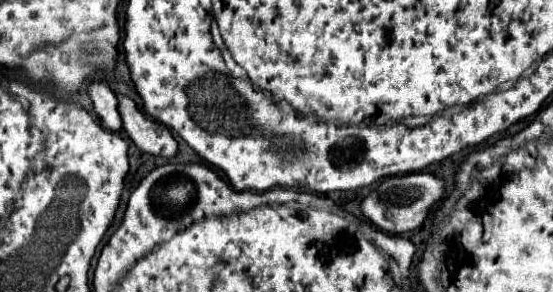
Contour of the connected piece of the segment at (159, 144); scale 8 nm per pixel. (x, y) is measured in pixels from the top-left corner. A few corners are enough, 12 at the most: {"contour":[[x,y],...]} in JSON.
{"contour":[[118,96],[122,128],[142,152],[174,158],[178,144],[134,100]]}

